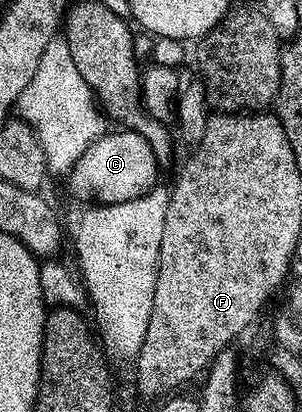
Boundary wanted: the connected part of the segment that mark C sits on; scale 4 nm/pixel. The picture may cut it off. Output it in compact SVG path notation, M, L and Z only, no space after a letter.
M131 131L105 132L81 155L78 163L66 174L68 189L80 201L92 201L102 205L129 203L155 190L158 166L150 143L142 135Z

